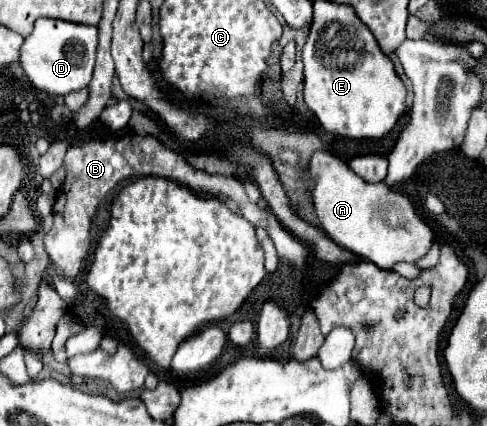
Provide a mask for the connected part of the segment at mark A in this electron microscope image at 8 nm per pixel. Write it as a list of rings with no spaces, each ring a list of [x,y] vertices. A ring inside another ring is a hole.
[[[316,152],[308,164],[316,186],[310,192],[312,206],[326,234],[356,256],[374,262],[382,270],[392,270],[398,262],[418,262],[434,244],[434,232],[416,214],[408,196],[394,192],[384,182],[372,184],[352,172],[346,162],[328,154]]]

